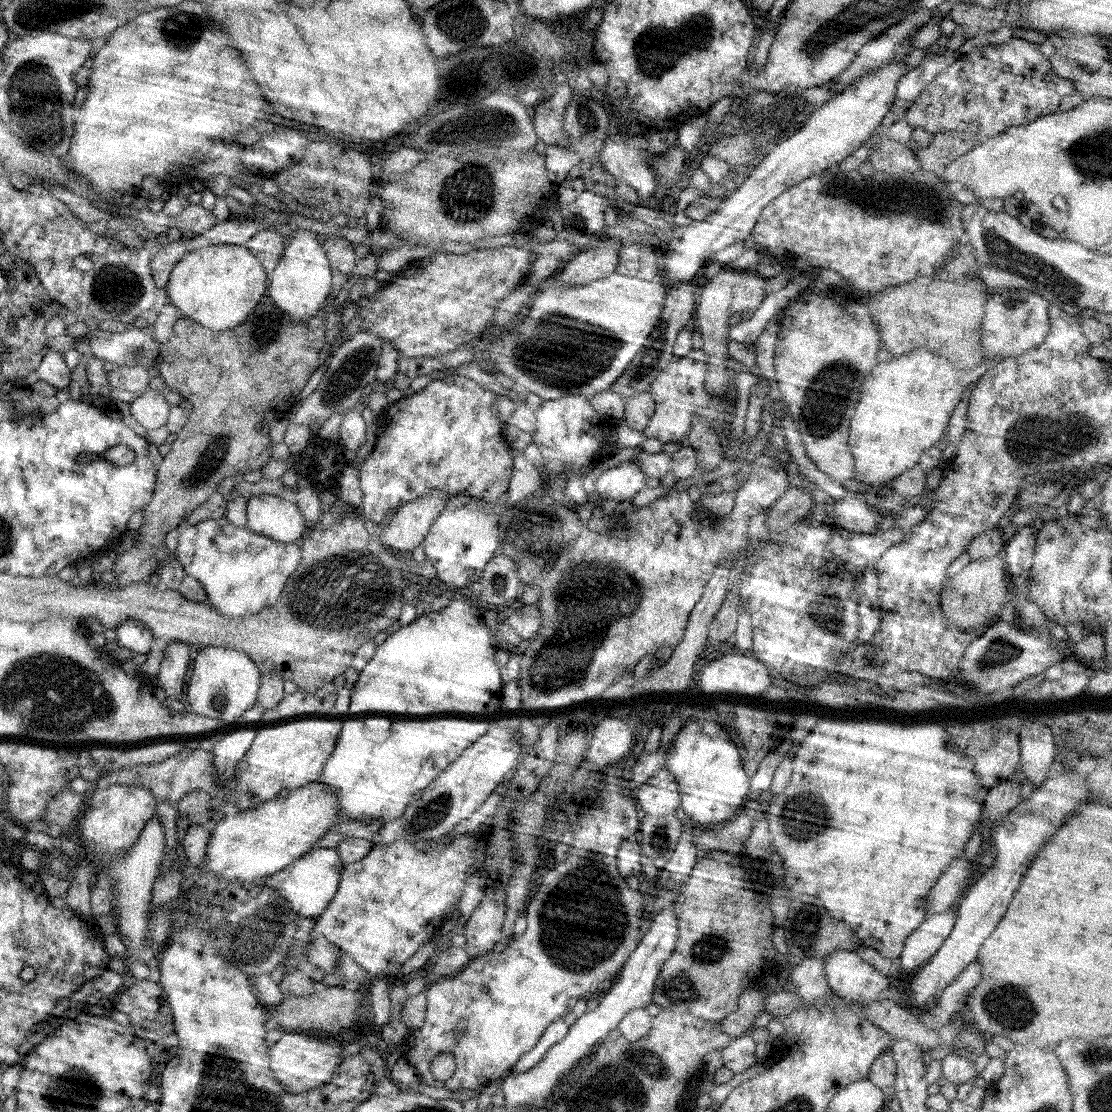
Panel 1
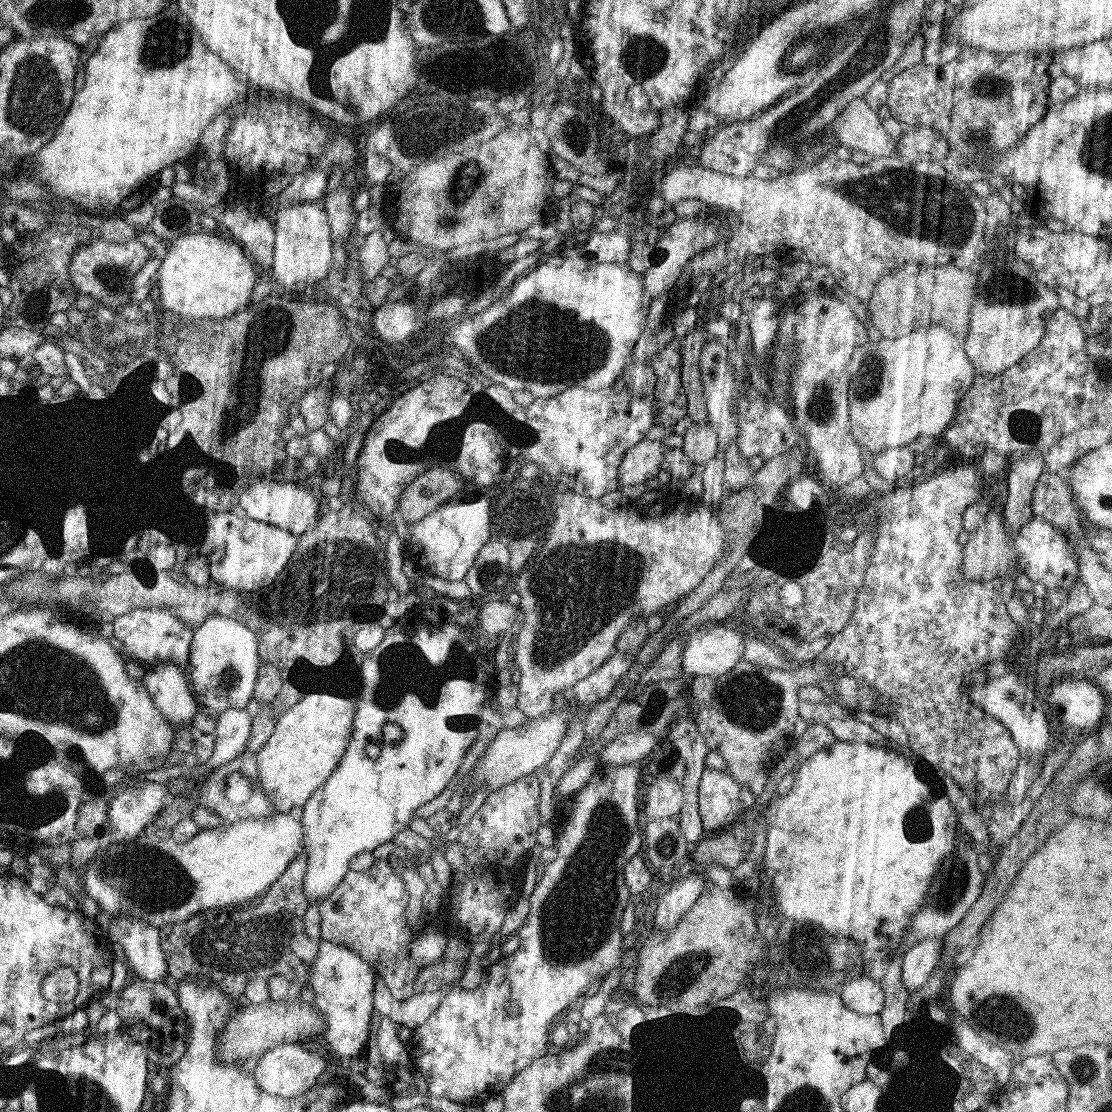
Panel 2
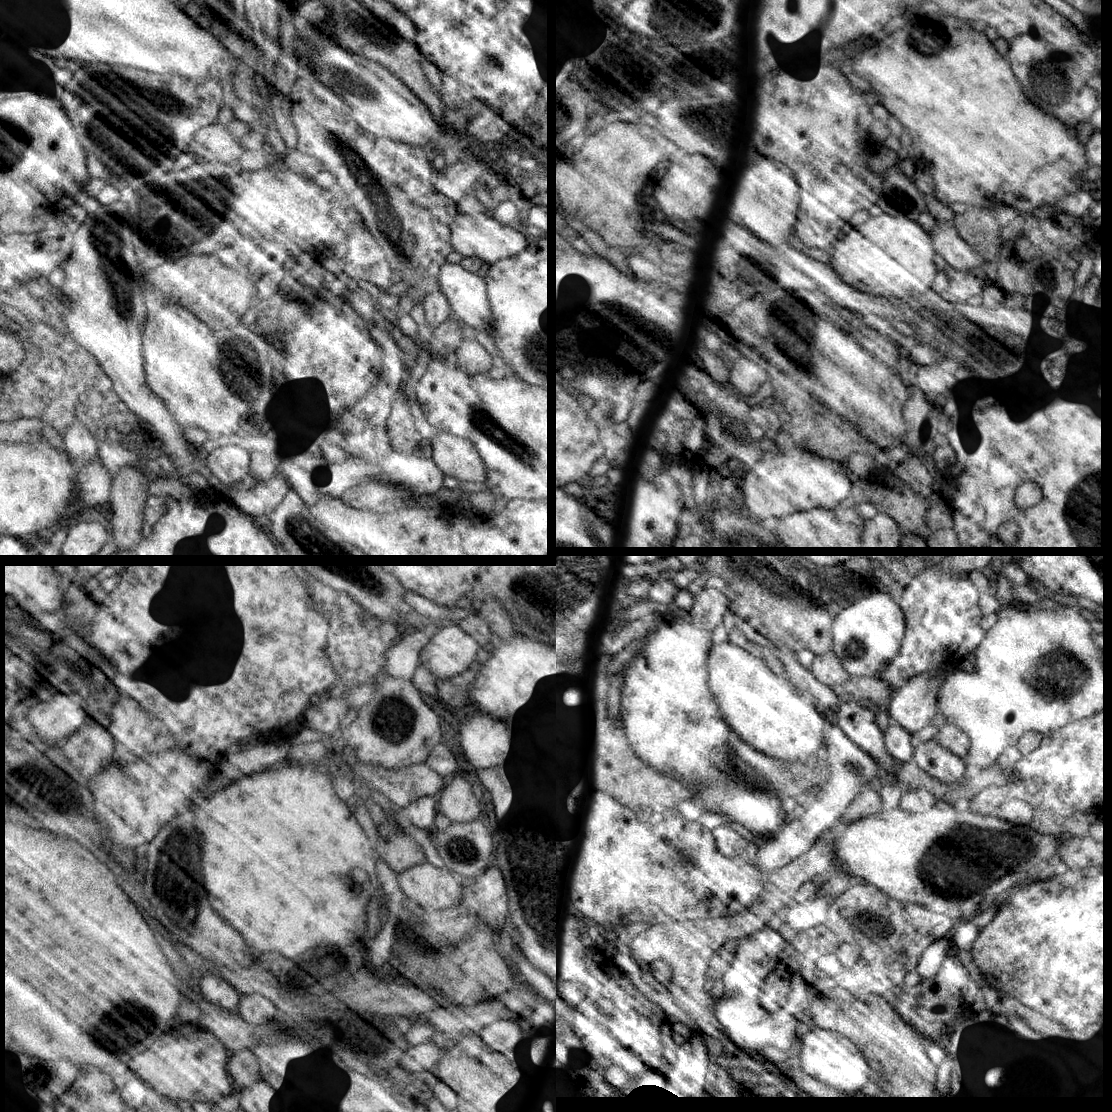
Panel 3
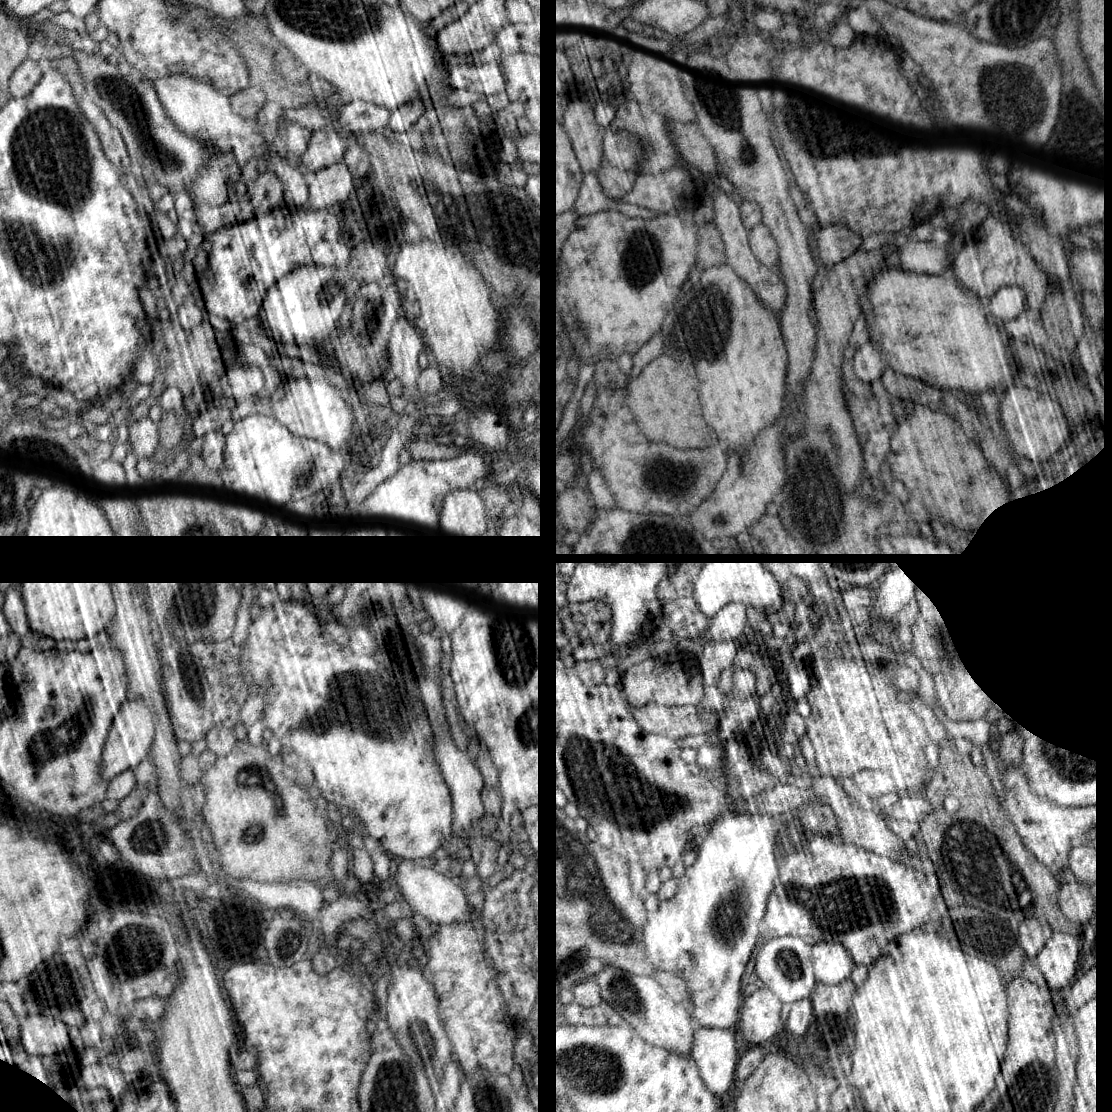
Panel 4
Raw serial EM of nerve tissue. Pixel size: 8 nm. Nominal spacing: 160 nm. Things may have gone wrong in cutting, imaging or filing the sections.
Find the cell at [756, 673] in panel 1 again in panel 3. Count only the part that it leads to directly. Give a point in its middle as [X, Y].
[448, 652]

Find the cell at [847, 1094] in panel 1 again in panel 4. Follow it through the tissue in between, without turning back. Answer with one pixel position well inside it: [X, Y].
[1088, 865]

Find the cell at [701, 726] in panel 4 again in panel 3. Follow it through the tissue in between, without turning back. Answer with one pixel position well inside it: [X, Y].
[685, 946]

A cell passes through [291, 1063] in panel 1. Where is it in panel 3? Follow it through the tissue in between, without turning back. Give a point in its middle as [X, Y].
[828, 1055]

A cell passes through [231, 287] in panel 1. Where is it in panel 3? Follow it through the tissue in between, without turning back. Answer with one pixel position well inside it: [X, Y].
[889, 257]

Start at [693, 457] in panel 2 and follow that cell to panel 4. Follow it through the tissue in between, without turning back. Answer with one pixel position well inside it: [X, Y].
[617, 183]

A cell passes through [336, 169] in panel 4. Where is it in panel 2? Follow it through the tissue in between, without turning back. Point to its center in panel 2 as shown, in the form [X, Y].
[169, 687]

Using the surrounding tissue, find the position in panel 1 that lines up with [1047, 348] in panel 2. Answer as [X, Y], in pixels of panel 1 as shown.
[1047, 356]

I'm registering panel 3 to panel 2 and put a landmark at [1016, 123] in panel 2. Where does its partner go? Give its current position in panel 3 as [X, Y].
[90, 122]

